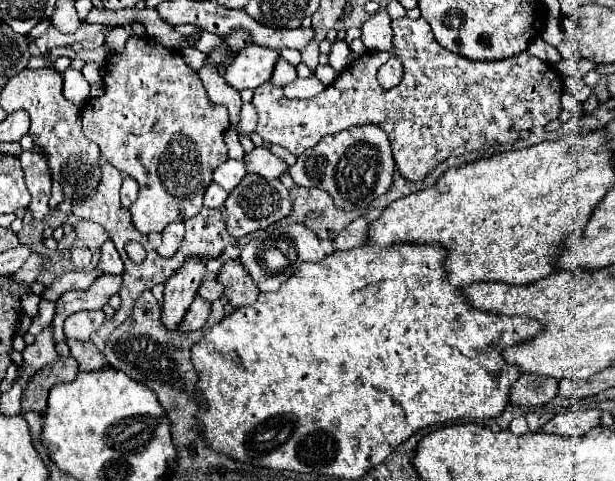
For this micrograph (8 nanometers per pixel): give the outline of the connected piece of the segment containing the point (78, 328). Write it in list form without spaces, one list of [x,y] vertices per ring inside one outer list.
[[[79,311],[65,319],[65,337],[75,337],[77,341],[87,341],[105,321],[103,311]]]

